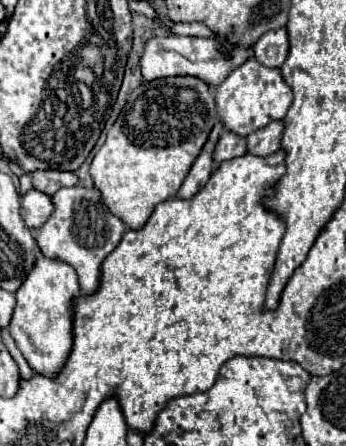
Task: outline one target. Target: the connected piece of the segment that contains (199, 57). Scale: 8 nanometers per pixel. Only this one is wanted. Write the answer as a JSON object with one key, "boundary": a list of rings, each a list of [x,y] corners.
{"boundary":[[[161,36],[161,38],[151,38],[145,46],[145,52],[141,56],[141,74],[143,80],[157,80],[157,78],[167,78],[167,76],[197,76],[205,80],[211,90],[215,90],[233,68],[237,68],[241,62],[245,62],[253,50],[245,48],[235,48],[229,42],[221,42],[225,48],[231,50],[231,58],[225,58],[221,52],[217,52],[217,44],[221,40],[207,40],[207,38],[191,38],[191,36]]]}

